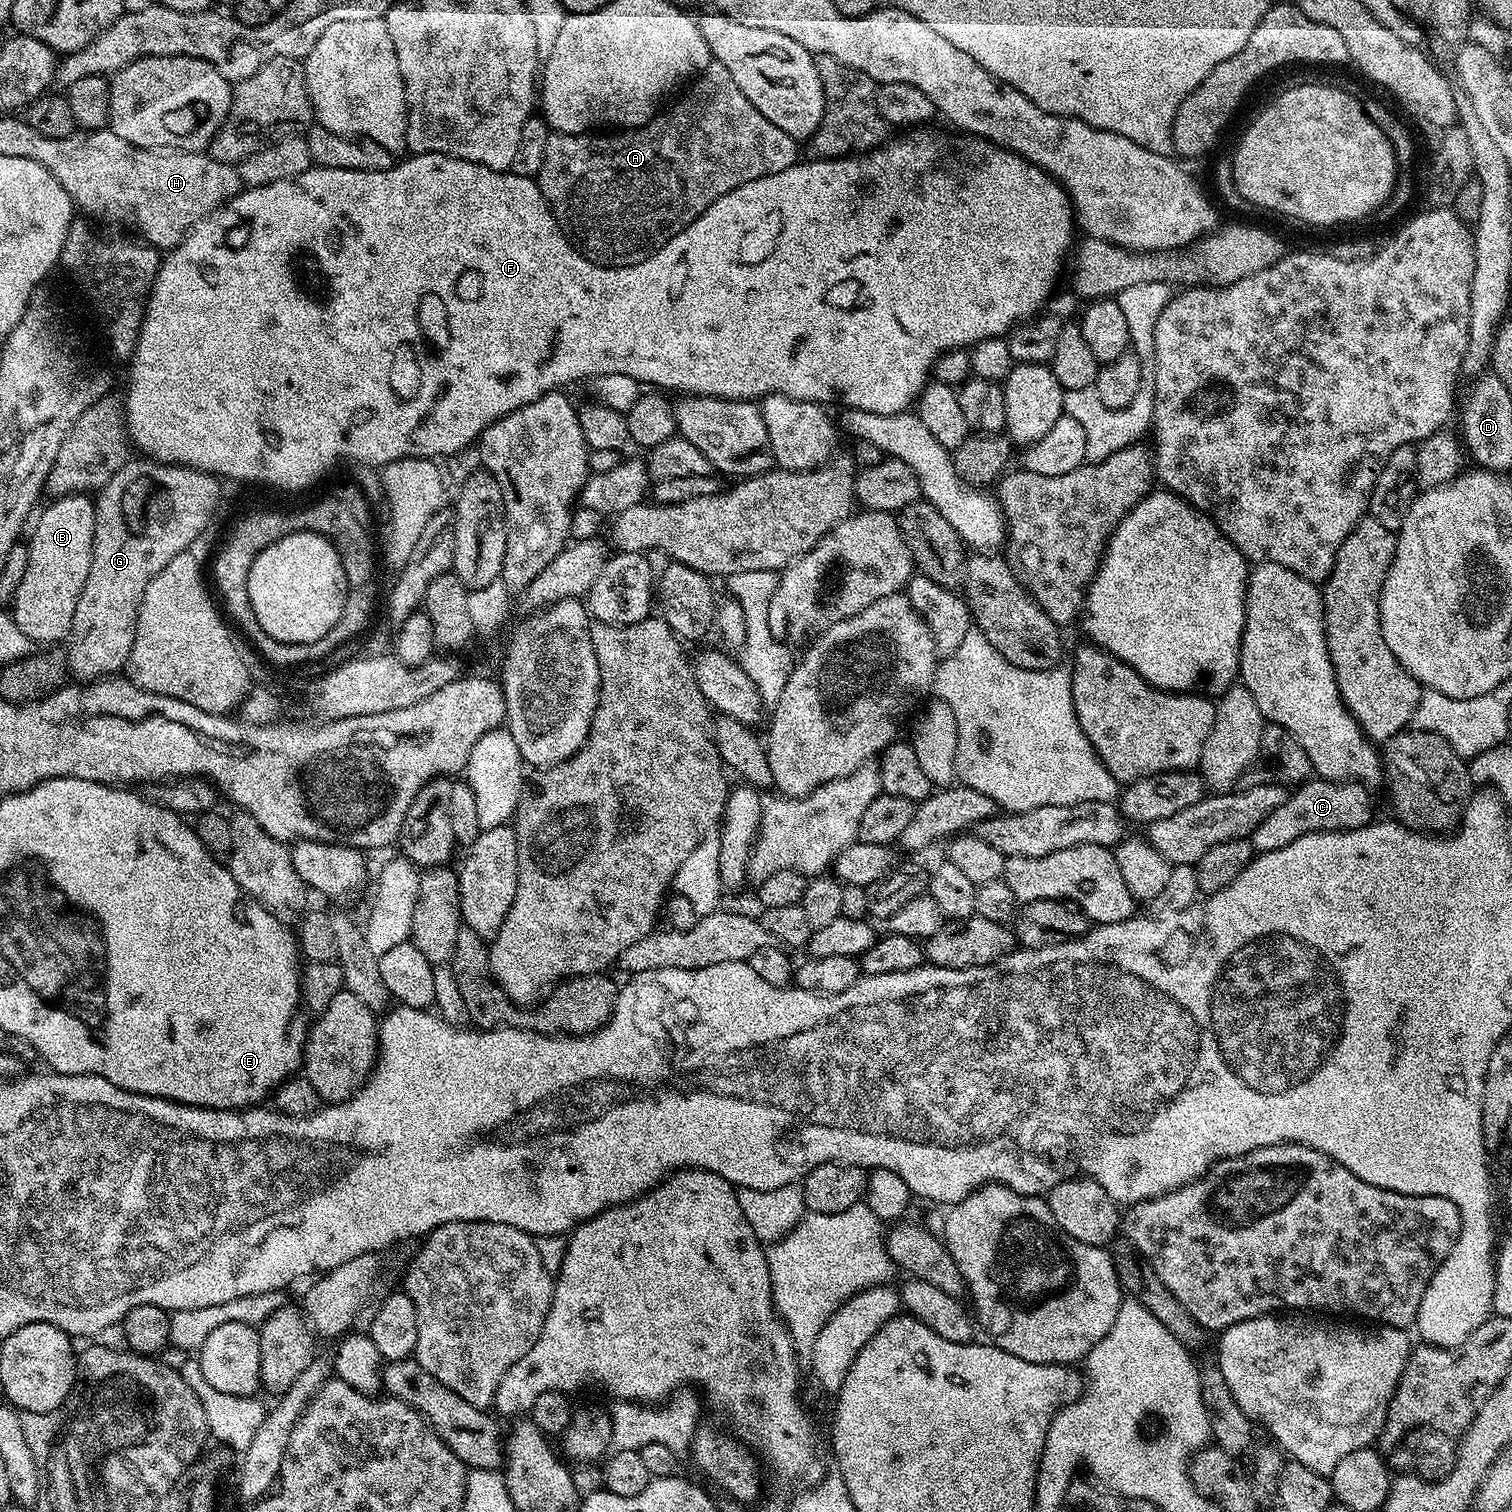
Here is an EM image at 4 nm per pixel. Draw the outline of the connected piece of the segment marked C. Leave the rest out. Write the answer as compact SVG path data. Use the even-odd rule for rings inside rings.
M1309 779L1307 782L1293 787L1288 793L1286 802L1278 806L1278 810L1262 818L1250 837L1253 853L1282 850L1282 846L1290 846L1294 838L1302 838L1315 832L1345 832L1358 830L1362 826L1373 823L1372 796L1365 785L1338 780Z

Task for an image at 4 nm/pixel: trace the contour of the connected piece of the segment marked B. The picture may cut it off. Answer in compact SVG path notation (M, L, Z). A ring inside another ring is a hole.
M77 494L74 496L57 496L51 501L52 505L41 514L37 515L36 529L32 532L32 540L27 541L28 553L30 554L30 562L26 562L26 575L23 576L21 584L18 586L15 598L12 599L10 611L14 622L18 626L18 630L22 630L22 634L26 634L34 642L42 643L44 646L52 646L55 640L60 642L67 641L74 622L74 610L78 606L78 597L82 594L82 586L86 586L86 574L90 574L90 562L92 561L92 547L94 546L94 526L96 525L96 505L87 495Z

